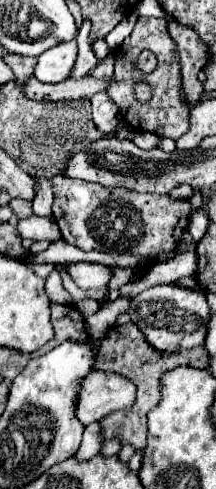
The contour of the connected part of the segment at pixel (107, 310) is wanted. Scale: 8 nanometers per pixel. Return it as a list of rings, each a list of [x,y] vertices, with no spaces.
[[[119,296],[115,302],[105,302],[93,316],[87,318],[89,338],[101,340],[101,336],[105,336],[105,332],[115,326],[115,322],[117,322],[115,318],[119,314],[129,312],[129,304],[131,304],[129,296]]]

